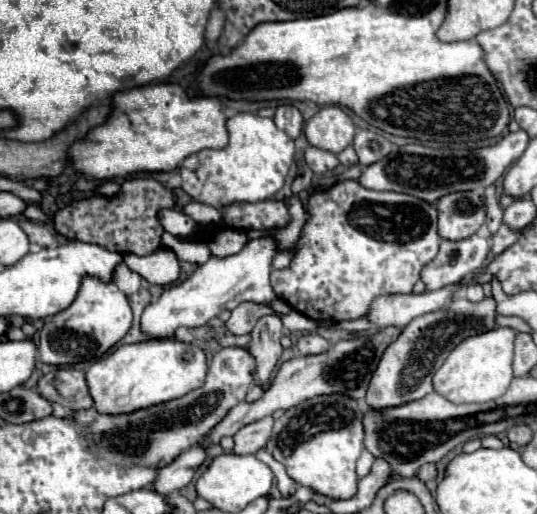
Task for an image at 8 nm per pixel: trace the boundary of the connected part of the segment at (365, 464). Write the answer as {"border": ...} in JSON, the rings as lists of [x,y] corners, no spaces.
{"border":[[[362,450],[362,456],[358,458],[358,468],[356,468],[356,474],[362,478],[370,472],[372,468],[372,462],[374,462],[374,456],[368,452],[368,450]]]}

